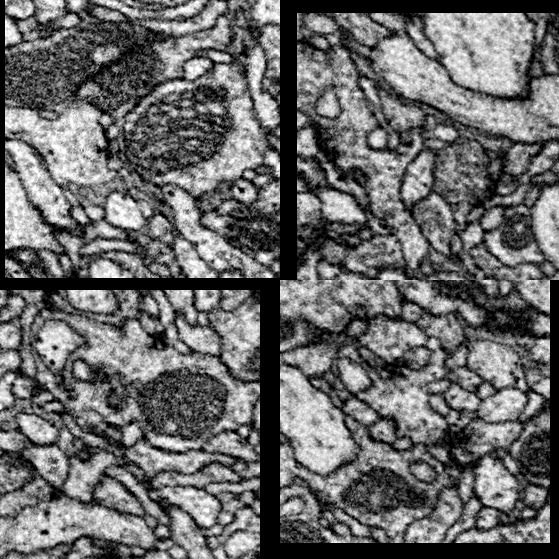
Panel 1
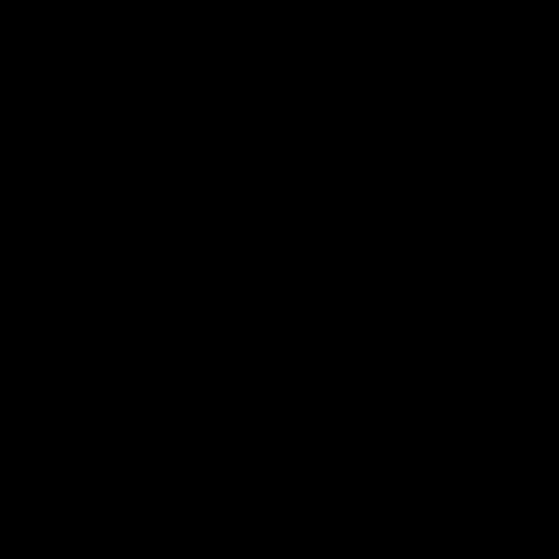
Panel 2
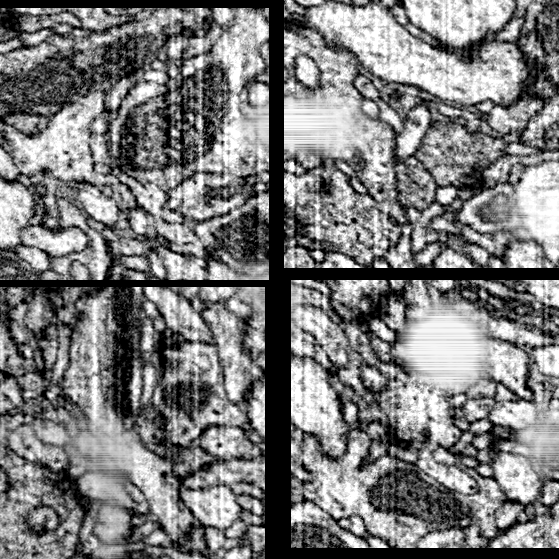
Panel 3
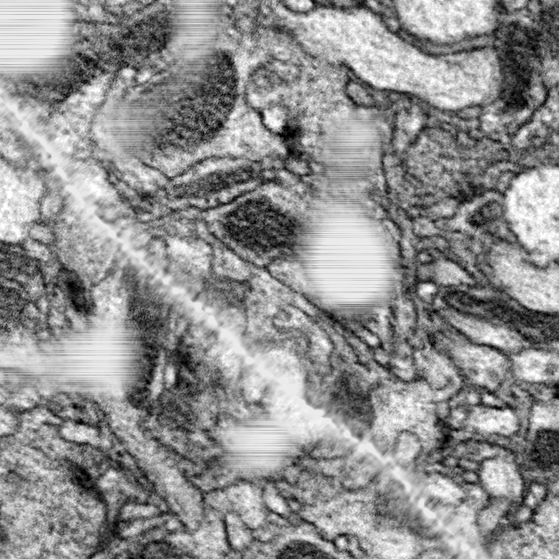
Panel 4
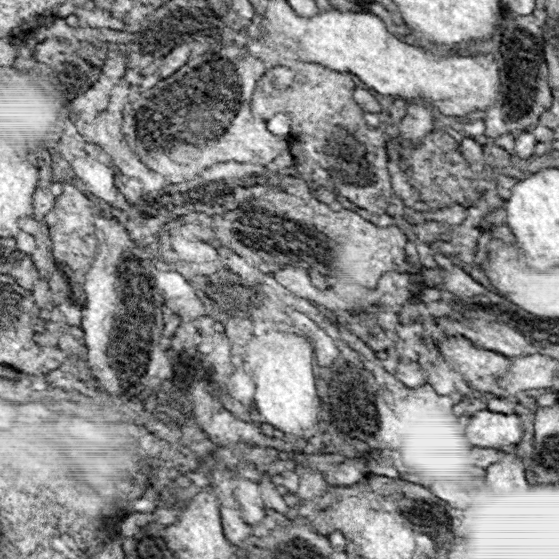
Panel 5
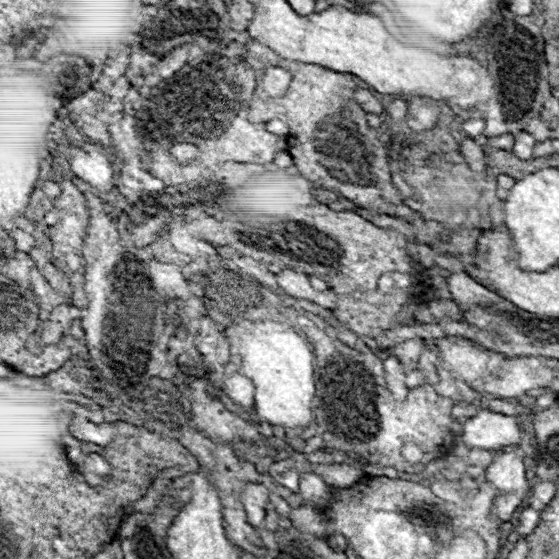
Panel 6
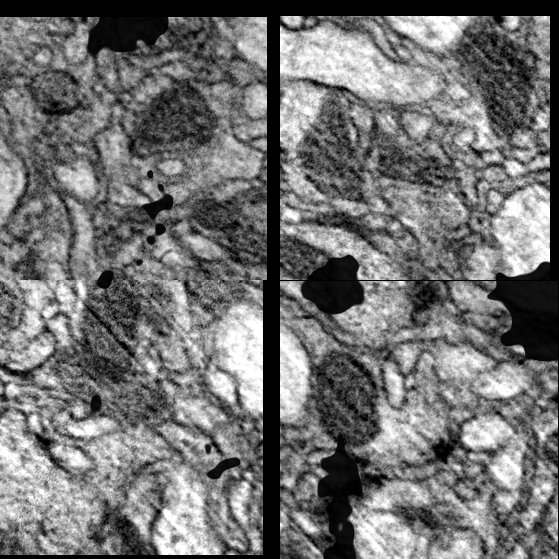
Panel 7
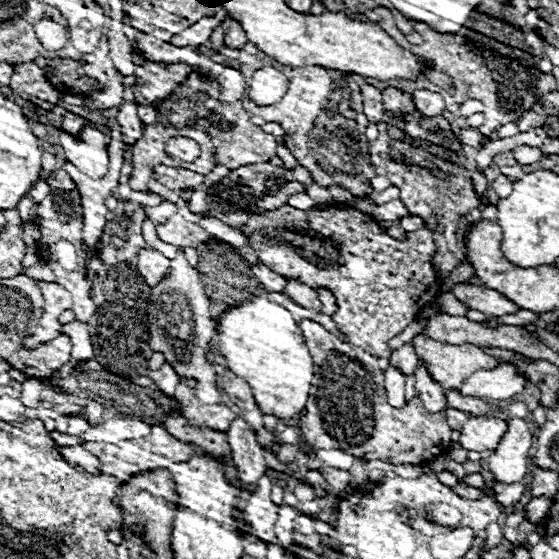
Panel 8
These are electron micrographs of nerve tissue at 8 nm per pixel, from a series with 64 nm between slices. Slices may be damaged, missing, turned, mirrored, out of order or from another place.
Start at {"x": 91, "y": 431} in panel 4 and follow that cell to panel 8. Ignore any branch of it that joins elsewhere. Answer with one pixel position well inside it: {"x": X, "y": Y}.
{"x": 110, "y": 431}

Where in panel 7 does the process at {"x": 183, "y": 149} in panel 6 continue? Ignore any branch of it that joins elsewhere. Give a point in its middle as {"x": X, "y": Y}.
{"x": 141, "y": 167}

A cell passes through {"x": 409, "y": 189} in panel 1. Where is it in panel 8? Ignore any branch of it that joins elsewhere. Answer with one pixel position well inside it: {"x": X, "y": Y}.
{"x": 432, "y": 104}

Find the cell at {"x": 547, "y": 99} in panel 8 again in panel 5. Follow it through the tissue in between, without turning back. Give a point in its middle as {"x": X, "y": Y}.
{"x": 553, "y": 117}

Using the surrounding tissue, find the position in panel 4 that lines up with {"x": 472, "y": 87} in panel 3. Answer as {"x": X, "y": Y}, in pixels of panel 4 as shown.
{"x": 463, "y": 93}

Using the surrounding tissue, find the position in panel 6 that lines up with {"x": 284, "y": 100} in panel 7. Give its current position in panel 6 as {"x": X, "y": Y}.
{"x": 293, "y": 85}

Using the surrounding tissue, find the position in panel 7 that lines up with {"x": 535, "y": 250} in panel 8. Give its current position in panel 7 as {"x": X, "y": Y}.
{"x": 526, "y": 265}

